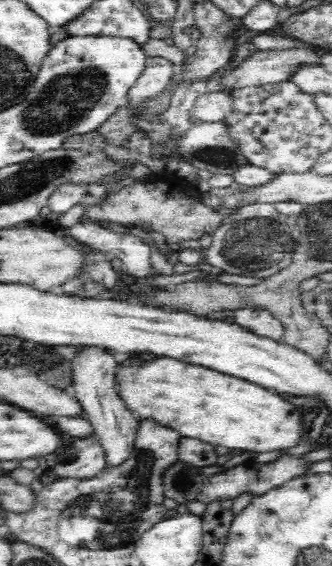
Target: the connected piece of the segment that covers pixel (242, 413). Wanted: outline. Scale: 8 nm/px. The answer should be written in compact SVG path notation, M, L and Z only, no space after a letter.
M158 357L150 363L138 363L137 365L134 365L134 363L130 365L130 363L128 363L121 371L118 369L116 376L119 377L117 391L120 394L120 398L126 403L130 412L138 419L154 419L162 425L178 430L183 437L198 438L198 440L202 440L202 442L206 442L212 446L224 446L224 448L230 448L230 450L236 449L242 450L243 452L247 450L248 452L255 452L256 454L260 454L260 452L276 452L276 450L281 451L297 447L298 444L303 441L302 438L306 436L306 431L308 431L304 428L304 414L302 414L302 410L300 410L296 404L292 404L292 402L284 400L282 396L272 394L273 391L269 391L268 389L264 390L264 387L260 388L260 386L248 380L222 374L222 372L204 366L188 364L186 361L176 358Z

